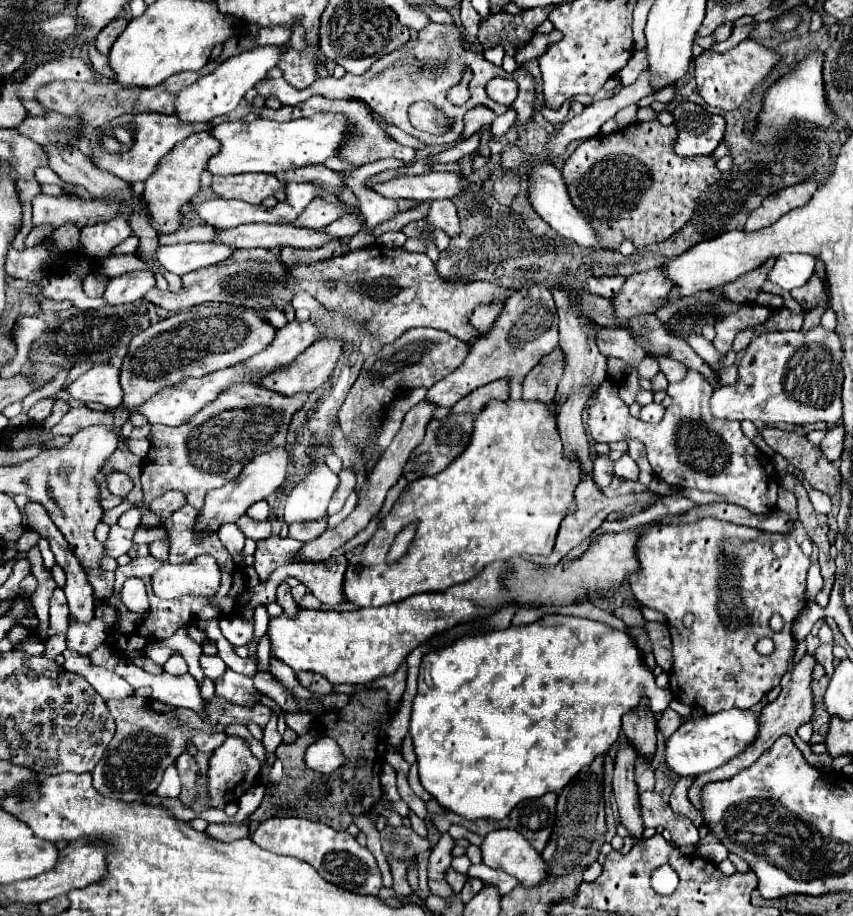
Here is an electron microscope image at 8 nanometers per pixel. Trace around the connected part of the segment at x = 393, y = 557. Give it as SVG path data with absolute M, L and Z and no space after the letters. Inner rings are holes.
M409 523L399 535L397 535L397 539L395 539L395 543L393 543L393 547L389 549L389 555L387 555L387 561L389 563L397 563L399 559L403 559L405 555L407 555L407 551L409 551L409 547L411 547L411 543L413 543L413 537L415 537L415 523Z

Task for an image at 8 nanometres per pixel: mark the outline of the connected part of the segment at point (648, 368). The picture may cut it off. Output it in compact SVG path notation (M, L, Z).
M645 357L643 361L641 361L641 365L639 365L639 377L647 377L647 379L651 379L655 373L659 373L661 369L659 369L659 361L655 359L655 357Z

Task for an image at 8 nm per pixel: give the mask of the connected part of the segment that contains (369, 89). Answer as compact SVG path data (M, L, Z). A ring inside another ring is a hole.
M431 23L431 27L427 27L427 31L421 31L417 37L413 37L407 43L407 47L401 47L399 51L393 51L393 53L381 57L363 75L345 73L343 79L335 79L335 77L317 79L311 87L301 89L301 91L297 91L295 87L291 87L283 77L281 79L263 79L263 83L255 85L255 91L257 91L257 95L261 95L265 99L271 97L271 95L275 95L283 105L297 105L301 101L307 101L313 93L325 95L329 99L363 99L363 101L367 101L371 105L373 111L377 111L379 115L383 115L383 119L387 123L397 125L399 129L403 129L405 133L417 137L419 141L423 141L427 145L437 145L437 143L453 143L453 141L459 139L461 129L463 129L463 115L469 109L473 109L477 105L485 105L485 107L493 109L497 115L501 115L501 113L505 113L509 109L505 105L495 103L487 95L487 91L485 91L487 83L493 77L501 77L501 75L505 79L513 79L519 85L519 95L513 101L513 109L517 111L517 123L525 123L533 115L533 101L535 101L535 83L533 83L533 77L523 67L519 67L515 73L505 73L501 67L489 63L475 47L471 47L471 43L461 35L461 31L457 29L457 25L437 25L437 23ZM465 67L469 67L473 71L473 79L469 83L471 97L469 97L469 101L465 105L457 107L457 105L453 105L453 103L447 101L447 91L461 81L461 71ZM423 99L425 101L433 101L435 99L435 105L439 109L449 111L449 119L453 119L449 131L439 133L439 135L431 135L431 133L415 129L409 123L409 115L407 115L409 105L415 103L415 101L423 101Z

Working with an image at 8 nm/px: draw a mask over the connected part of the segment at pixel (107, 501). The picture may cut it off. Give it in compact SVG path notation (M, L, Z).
M103 479L103 481L99 483L99 487L101 487L101 485L103 485L103 493L99 493L99 497L101 497L101 507L103 507L103 509L117 507L117 505L123 501L123 497L115 497L115 495L109 493L109 489L107 489L107 479Z

